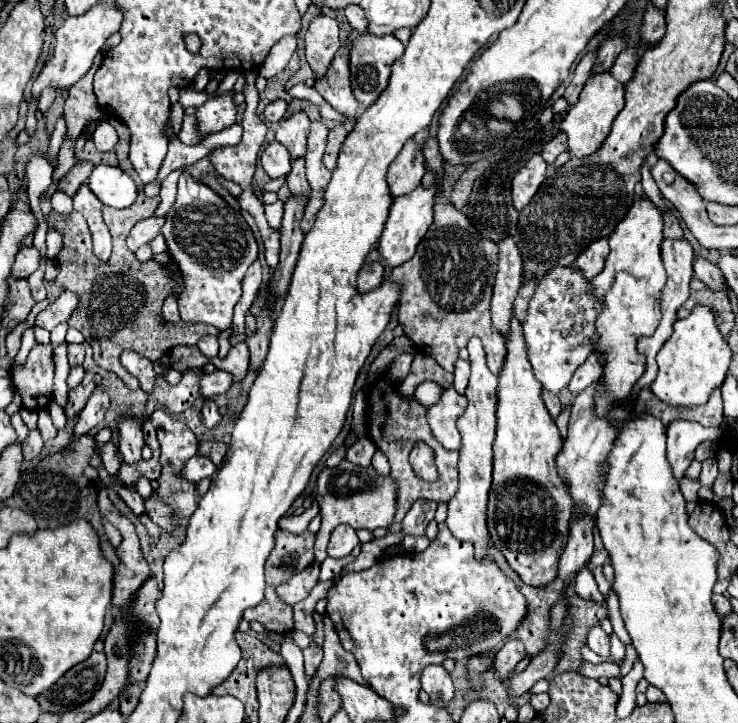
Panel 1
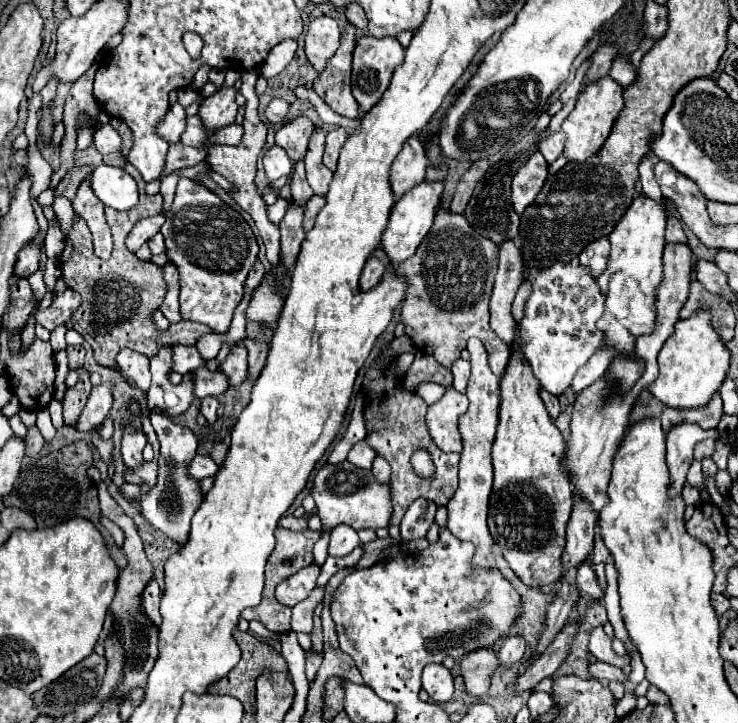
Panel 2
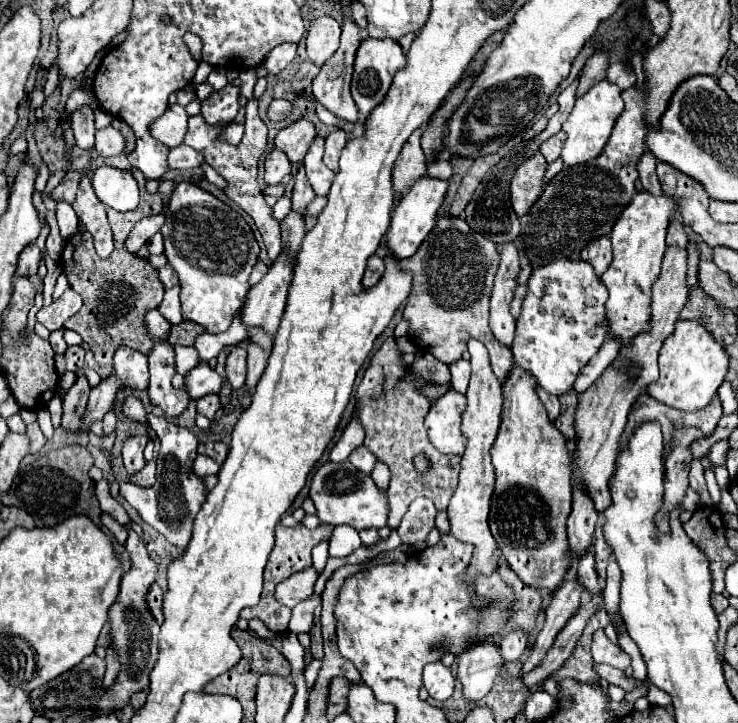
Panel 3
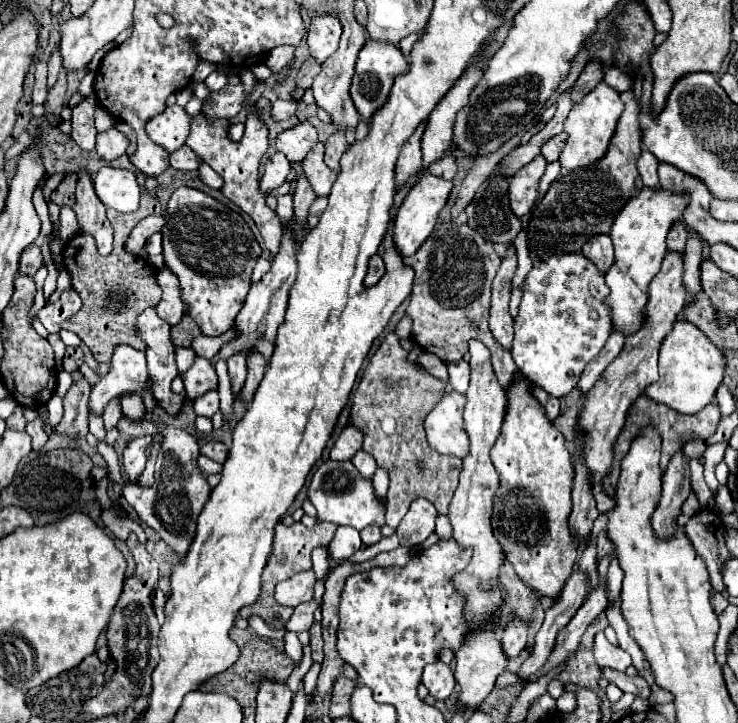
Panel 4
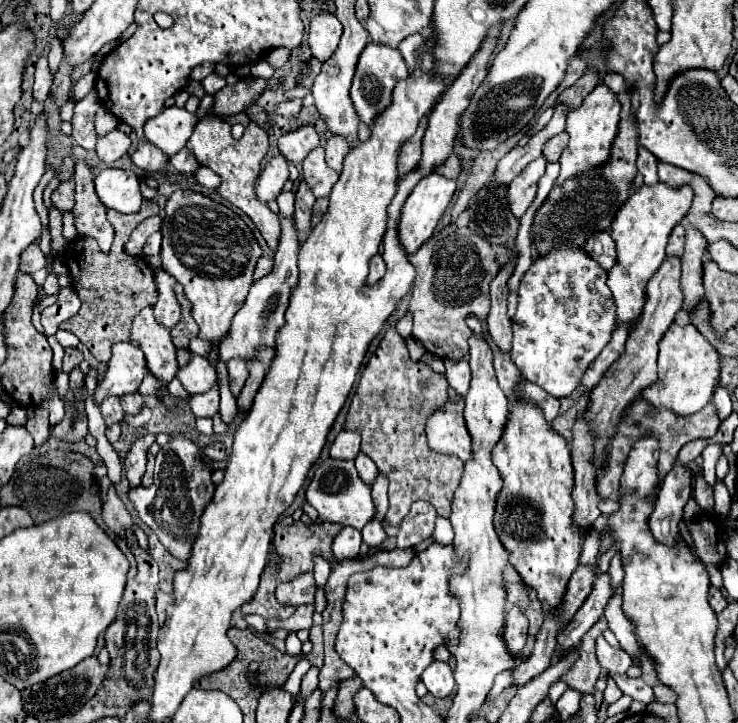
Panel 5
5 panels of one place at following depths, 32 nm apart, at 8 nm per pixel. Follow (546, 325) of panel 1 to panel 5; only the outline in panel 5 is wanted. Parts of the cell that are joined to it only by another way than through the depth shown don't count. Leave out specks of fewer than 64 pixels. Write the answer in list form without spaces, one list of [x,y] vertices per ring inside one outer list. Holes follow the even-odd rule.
[[[556,248],[532,264],[518,294],[510,356],[528,382],[538,384],[554,398],[566,398],[580,386],[582,372],[602,352],[616,328],[606,272],[582,248]]]

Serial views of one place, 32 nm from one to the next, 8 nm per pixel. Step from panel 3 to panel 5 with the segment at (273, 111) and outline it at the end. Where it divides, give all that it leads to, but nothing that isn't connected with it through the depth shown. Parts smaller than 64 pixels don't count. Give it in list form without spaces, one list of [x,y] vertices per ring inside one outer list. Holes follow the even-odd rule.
[[[288,100],[282,104],[276,104],[276,114],[282,118],[290,118],[290,116],[298,116],[302,108],[302,100]]]

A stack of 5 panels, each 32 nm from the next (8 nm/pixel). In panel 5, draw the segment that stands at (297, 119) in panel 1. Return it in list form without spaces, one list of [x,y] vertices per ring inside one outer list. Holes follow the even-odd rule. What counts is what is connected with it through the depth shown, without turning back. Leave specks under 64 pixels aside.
[[[310,124],[290,130],[290,132],[284,132],[278,138],[278,150],[292,164],[300,164],[306,158],[306,154],[310,154],[318,144],[320,144],[318,132]]]

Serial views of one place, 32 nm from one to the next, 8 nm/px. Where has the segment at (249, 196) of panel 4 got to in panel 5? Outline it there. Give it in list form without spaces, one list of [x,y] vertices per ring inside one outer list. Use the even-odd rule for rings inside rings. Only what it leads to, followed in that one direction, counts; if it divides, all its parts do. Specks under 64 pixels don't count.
[[[204,116],[196,122],[196,126],[192,130],[192,136],[186,142],[186,146],[194,152],[194,156],[198,158],[198,164],[212,168],[222,178],[222,184],[220,184],[218,192],[228,202],[232,202],[242,212],[246,212],[254,220],[256,228],[260,230],[262,238],[266,240],[268,248],[276,250],[278,240],[280,240],[280,216],[274,214],[254,194],[254,184],[256,184],[258,174],[260,174],[260,162],[268,152],[268,132],[262,126],[258,126],[258,122],[250,120],[242,138],[234,140],[230,136],[230,124],[228,122],[224,122],[220,118],[214,118],[214,116]]]

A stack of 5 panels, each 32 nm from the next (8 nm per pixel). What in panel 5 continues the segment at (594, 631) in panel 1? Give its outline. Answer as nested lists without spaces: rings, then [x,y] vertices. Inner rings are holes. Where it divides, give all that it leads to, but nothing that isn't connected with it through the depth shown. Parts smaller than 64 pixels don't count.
[[[602,634],[596,638],[596,658],[604,670],[618,674],[626,674],[626,670],[632,666],[632,658],[624,650],[612,648]]]

